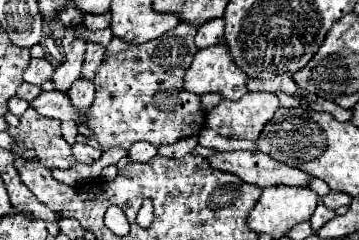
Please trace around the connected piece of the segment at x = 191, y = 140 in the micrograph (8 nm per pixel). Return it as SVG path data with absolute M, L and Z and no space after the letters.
M188 136L178 140L176 144L170 146L158 146L158 154L160 156L174 156L174 158L184 158L186 154L190 154L194 150L194 146L198 144L198 136Z

